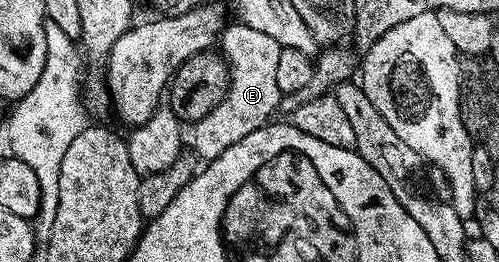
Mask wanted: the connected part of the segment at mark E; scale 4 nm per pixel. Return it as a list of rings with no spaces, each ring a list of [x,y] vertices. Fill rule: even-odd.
[[[225,25],[224,32],[218,39],[219,53],[230,67],[226,96],[222,100],[222,104],[218,104],[218,108],[214,108],[214,112],[207,114],[201,122],[191,123],[190,126],[190,130],[192,130],[190,150],[200,160],[211,160],[222,156],[222,152],[226,152],[226,148],[238,144],[238,140],[250,136],[250,132],[269,125],[270,119],[273,117],[271,114],[275,115],[280,108],[282,95],[278,88],[278,56],[282,48],[278,44],[278,40],[265,36],[262,32],[258,32],[249,26],[235,25]]]

